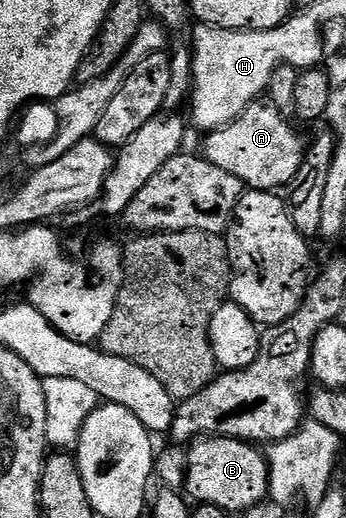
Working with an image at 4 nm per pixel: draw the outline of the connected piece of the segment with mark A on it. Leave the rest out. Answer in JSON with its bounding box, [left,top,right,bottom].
[200,103,308,190]

